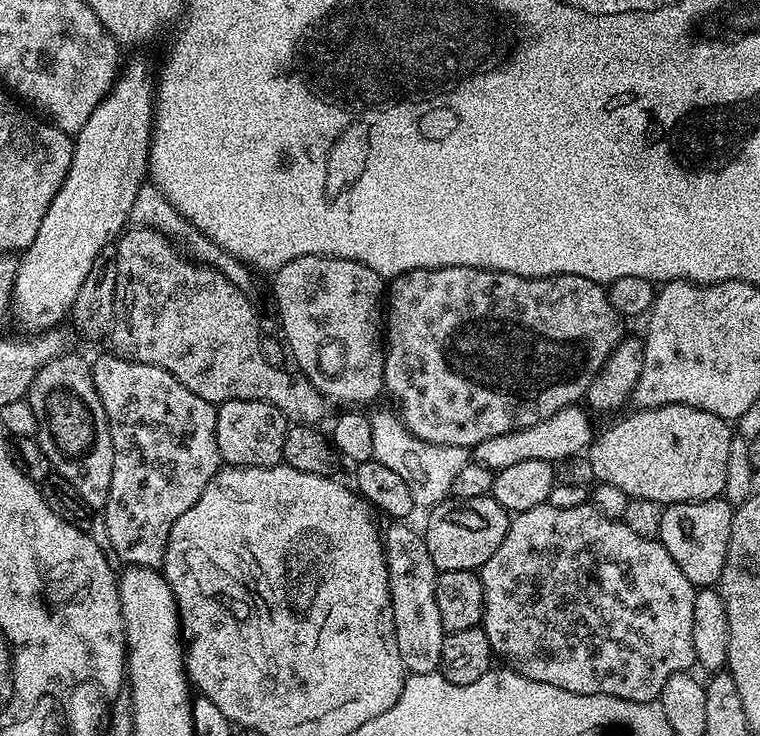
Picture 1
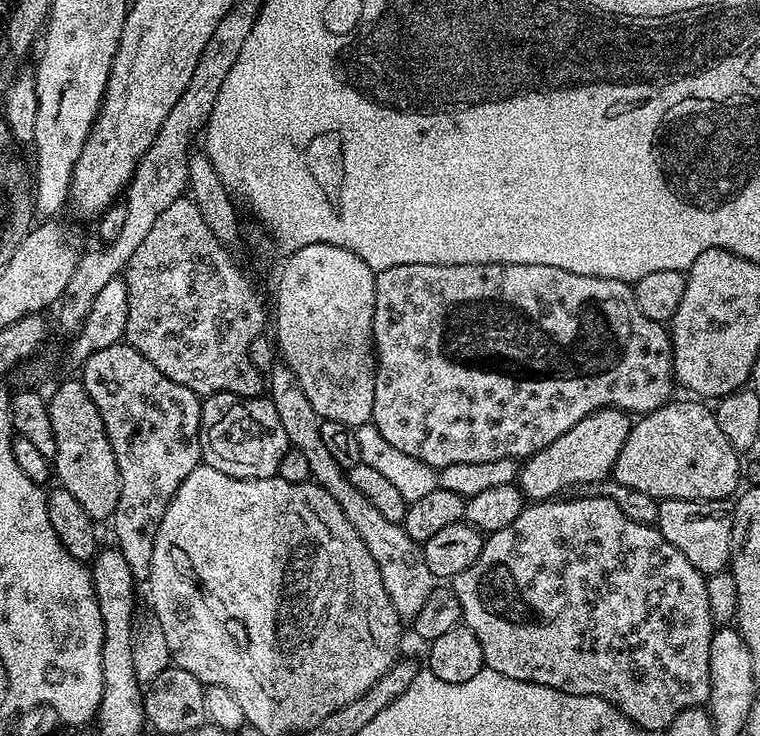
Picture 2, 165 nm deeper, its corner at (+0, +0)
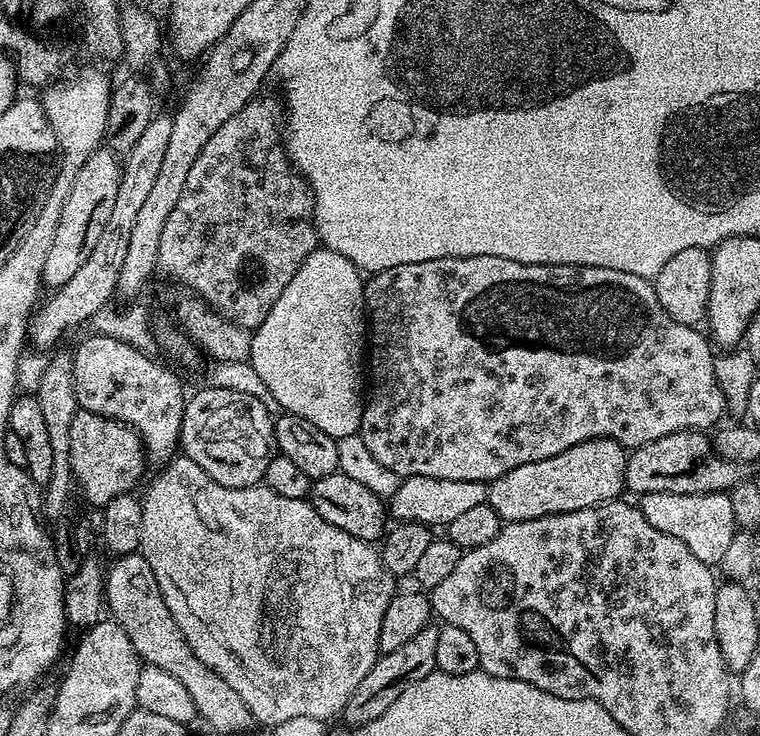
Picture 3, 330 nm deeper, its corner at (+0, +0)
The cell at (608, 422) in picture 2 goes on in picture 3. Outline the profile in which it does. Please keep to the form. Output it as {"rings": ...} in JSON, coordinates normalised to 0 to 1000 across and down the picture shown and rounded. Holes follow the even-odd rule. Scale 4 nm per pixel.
{"rings":[[[803,595],[761,601],[761,606],[750,606],[750,611],[729,617],[729,622],[713,622],[713,628],[692,628],[692,633],[666,639],[666,644],[642,658],[641,685],[663,709],[687,709],[800,685],[817,673],[816,667],[822,667],[826,622],[822,609]]]}

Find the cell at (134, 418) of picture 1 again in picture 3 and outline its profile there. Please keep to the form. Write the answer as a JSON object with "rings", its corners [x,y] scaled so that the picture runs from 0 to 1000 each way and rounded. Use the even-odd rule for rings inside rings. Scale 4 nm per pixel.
{"rings":[[[117,454],[111,463],[95,478],[95,501],[97,503],[97,535],[103,541],[105,554],[113,560],[122,560],[175,582],[186,598],[189,599],[189,613],[193,624],[214,633],[233,618],[239,584],[239,563],[245,531],[234,518],[226,512],[221,500],[209,495],[209,488],[183,478],[176,470],[166,465],[153,463],[147,458]]]}

